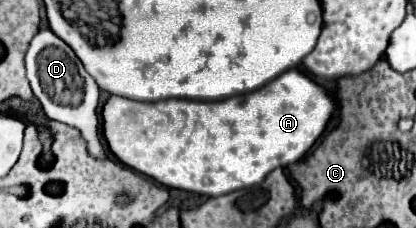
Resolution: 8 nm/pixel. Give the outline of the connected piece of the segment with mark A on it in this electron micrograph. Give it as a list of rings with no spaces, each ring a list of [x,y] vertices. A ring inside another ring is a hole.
[[[299,69],[285,71],[265,87],[229,97],[223,101],[169,99],[157,103],[137,103],[111,95],[103,105],[103,135],[111,153],[127,167],[153,177],[165,187],[199,195],[225,195],[237,189],[259,185],[273,169],[299,161],[325,131],[335,111],[335,101]]]

